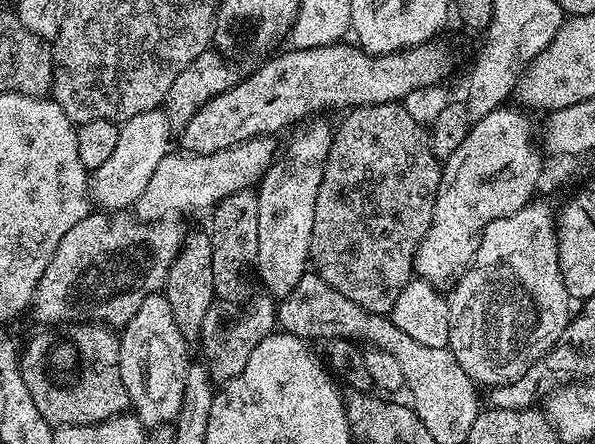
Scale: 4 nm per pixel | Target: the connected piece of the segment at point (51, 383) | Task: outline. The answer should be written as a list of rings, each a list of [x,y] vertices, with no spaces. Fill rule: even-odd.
[[[82,322],[37,331],[41,332],[35,333],[25,348],[23,344],[19,367],[35,410],[50,426],[101,424],[129,408],[129,395],[119,374],[121,341],[112,327]]]

